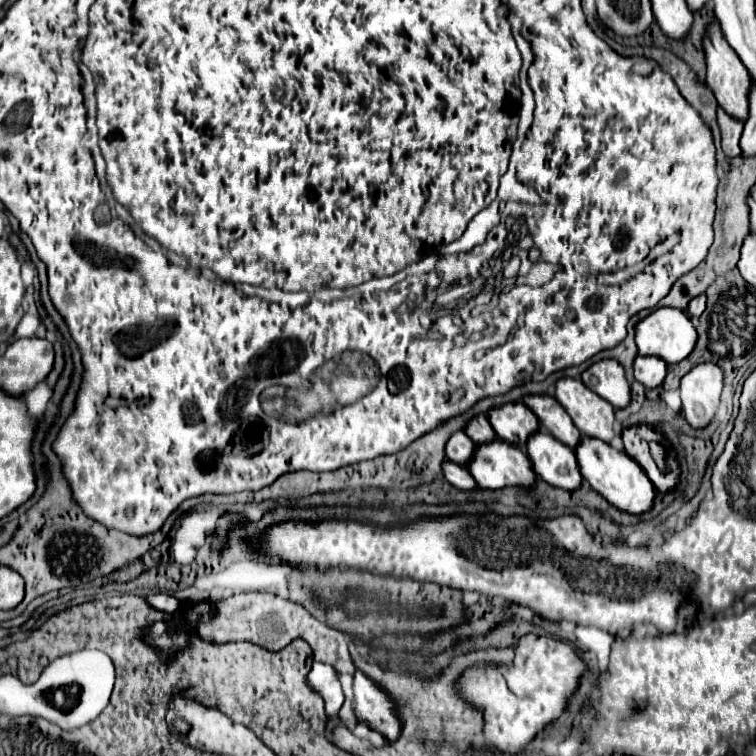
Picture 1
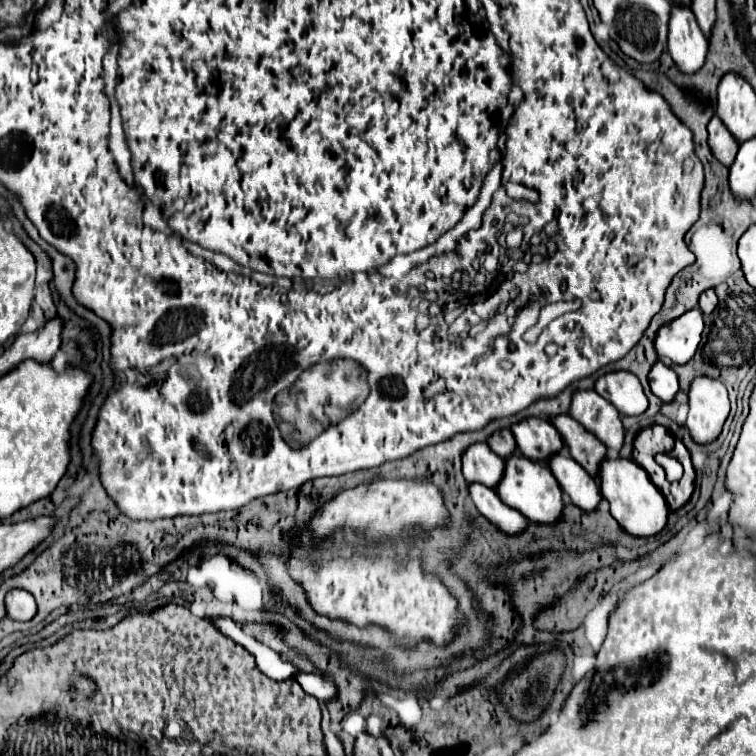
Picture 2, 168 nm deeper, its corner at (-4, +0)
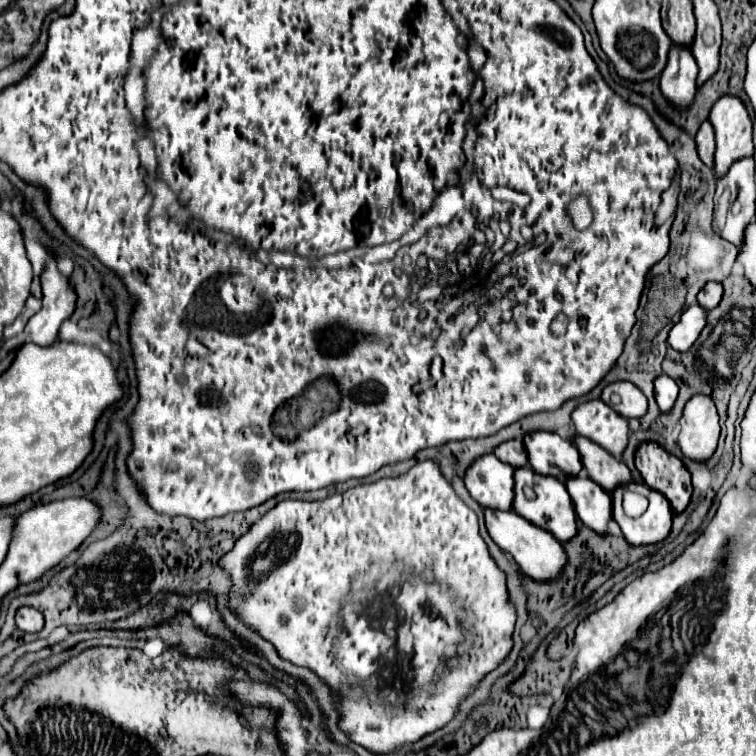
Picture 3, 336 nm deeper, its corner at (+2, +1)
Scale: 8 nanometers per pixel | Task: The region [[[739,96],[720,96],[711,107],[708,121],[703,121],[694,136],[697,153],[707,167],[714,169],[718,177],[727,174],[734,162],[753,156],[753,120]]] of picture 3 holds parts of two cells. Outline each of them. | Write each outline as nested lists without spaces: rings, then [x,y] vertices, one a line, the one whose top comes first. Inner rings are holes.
[[[726,94],[720,96],[708,115],[708,122],[713,125],[716,140],[715,165],[714,171],[718,177],[727,174],[734,162],[743,159],[743,157],[753,156],[753,120],[745,104],[739,96]]]
[[[703,121],[694,139],[700,160],[702,160],[707,167],[714,169],[716,140],[713,125],[708,121]]]

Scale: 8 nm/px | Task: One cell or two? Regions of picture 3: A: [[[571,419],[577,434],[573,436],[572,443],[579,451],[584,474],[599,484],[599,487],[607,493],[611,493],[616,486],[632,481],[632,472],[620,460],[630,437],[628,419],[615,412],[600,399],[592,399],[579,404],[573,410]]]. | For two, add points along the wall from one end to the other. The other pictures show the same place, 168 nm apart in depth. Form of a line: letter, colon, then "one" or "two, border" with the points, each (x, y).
A: two, border (577, 435), (592, 439), (619, 459)

